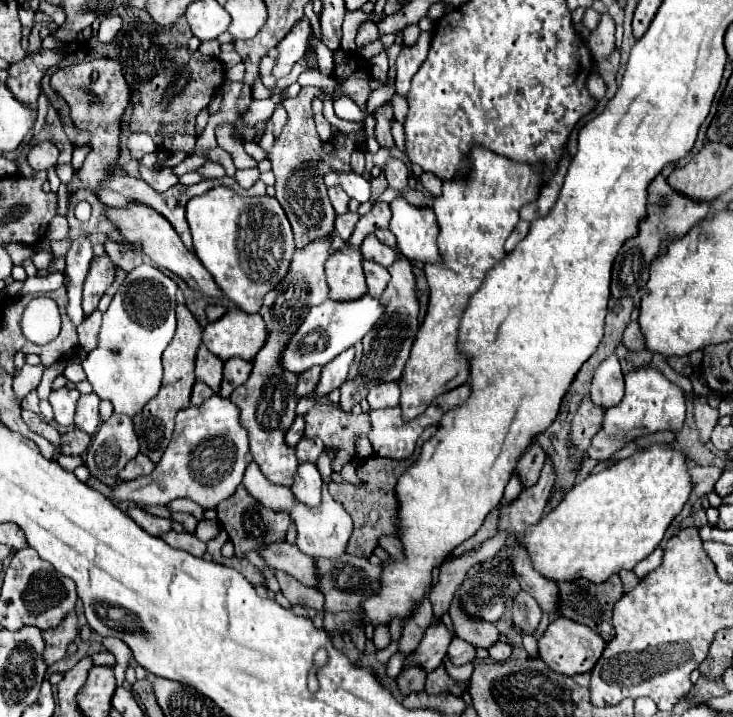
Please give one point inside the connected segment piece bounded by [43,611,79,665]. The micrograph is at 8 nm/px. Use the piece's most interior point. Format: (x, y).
(56, 640)

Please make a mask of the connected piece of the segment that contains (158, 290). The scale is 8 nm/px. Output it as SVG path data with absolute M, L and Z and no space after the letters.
M141 263L127 275L109 309L103 313L97 349L87 353L81 365L93 391L101 399L111 401L115 413L137 415L161 385L161 353L175 333L175 291L177 285L173 279L157 267Z

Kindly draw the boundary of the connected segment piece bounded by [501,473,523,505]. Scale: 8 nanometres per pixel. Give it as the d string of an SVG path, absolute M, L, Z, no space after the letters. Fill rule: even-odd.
M513 473L511 481L509 481L509 485L507 485L507 495L503 495L501 505L509 505L511 501L515 501L515 499L519 497L519 493L521 493L521 491L523 491L523 483L519 481L519 475L517 475L517 473Z

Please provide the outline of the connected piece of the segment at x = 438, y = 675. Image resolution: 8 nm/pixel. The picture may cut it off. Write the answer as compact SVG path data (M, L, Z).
M439 665L435 671L431 671L427 675L427 685L425 685L425 691L427 693L453 693L453 695L461 695L461 691L465 689L467 685L463 683L457 683L449 677L449 673L445 671L445 665Z

